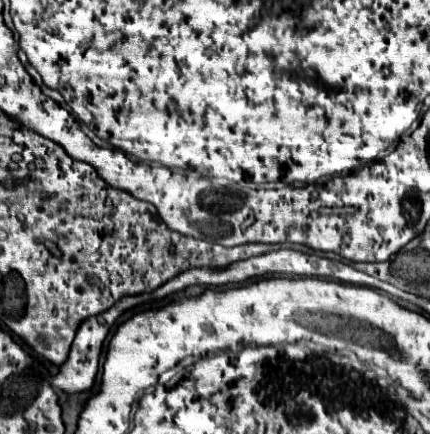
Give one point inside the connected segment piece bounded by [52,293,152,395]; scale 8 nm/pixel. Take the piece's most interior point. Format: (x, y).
(78, 373)

